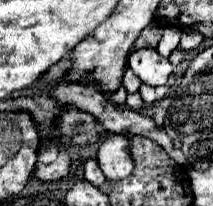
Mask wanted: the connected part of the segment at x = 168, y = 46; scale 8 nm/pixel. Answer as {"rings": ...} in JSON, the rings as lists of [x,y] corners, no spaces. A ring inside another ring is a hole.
{"rings":[[[167,26],[167,28],[165,28],[163,38],[161,38],[159,46],[157,46],[157,52],[159,52],[161,56],[169,58],[169,56],[171,56],[171,52],[179,46],[179,40],[181,40],[181,30],[179,30],[179,28],[175,28],[175,26]]]}

